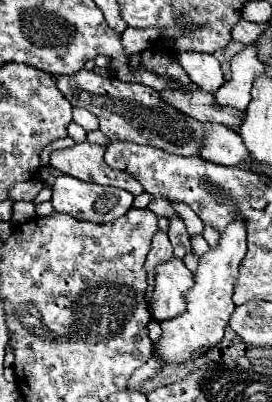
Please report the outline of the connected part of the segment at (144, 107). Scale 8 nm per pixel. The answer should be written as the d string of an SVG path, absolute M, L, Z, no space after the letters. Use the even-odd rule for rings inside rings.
M82 69L74 75L54 75L56 87L74 107L86 107L100 121L100 129L108 139L136 141L140 145L152 145L174 155L196 155L198 141L202 141L202 123L170 109L160 101L158 91L140 85L124 83L114 77L102 77L94 71Z

